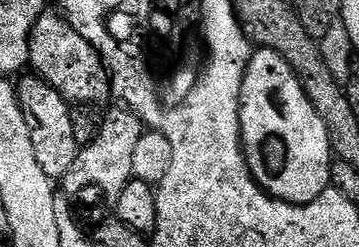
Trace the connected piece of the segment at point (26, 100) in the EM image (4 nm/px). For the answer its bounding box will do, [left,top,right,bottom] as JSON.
[16,73,80,181]

